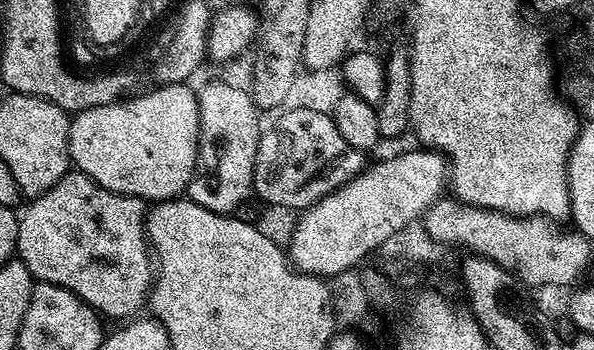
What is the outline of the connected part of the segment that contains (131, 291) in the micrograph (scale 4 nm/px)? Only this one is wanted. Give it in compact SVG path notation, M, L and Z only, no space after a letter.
M69 172L42 196L31 199L19 215L16 254L36 282L49 282L74 292L105 319L128 318L149 301L154 281L154 258L146 229L146 203L143 198L126 196L102 188L90 176Z

